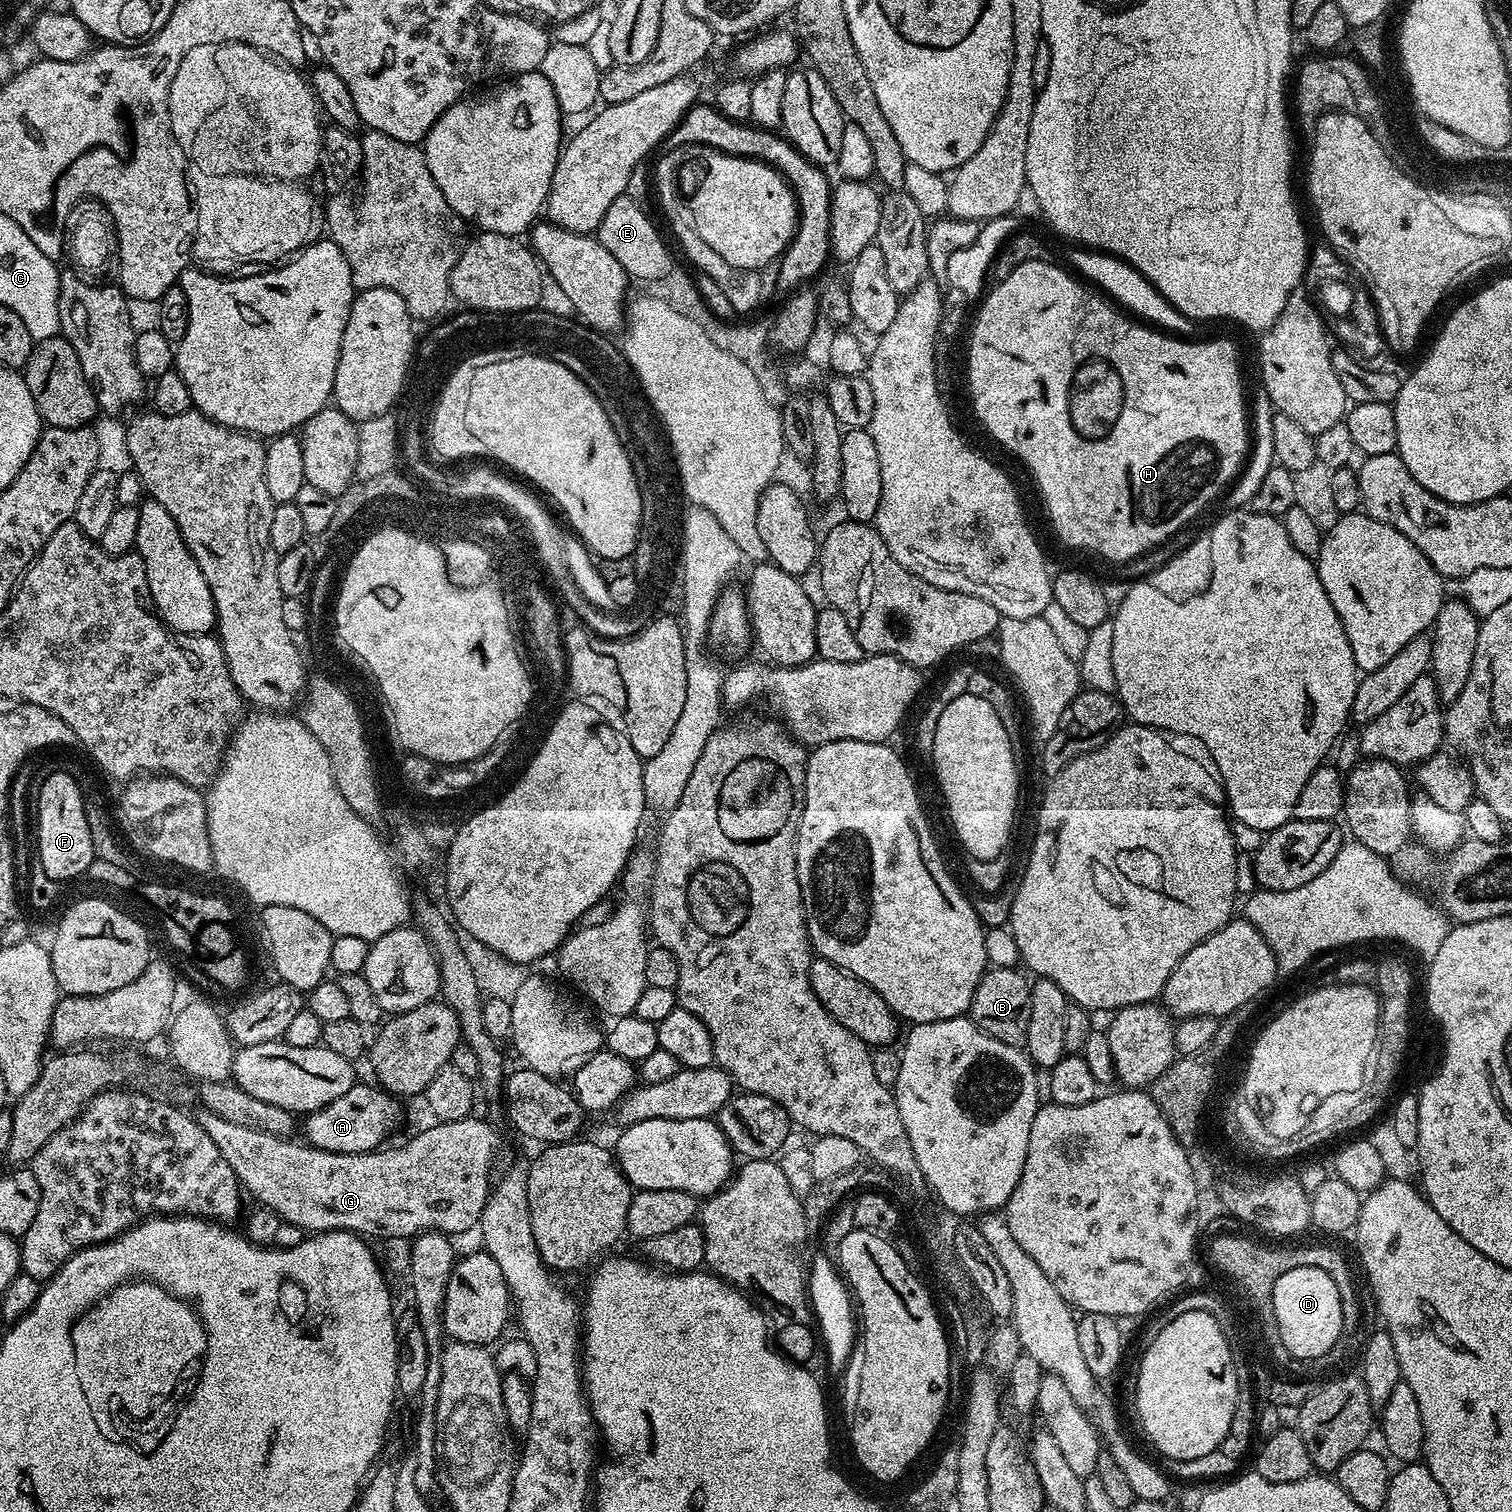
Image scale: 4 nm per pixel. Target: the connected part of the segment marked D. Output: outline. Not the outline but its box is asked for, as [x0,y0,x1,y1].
[1273,1266,1344,1361]

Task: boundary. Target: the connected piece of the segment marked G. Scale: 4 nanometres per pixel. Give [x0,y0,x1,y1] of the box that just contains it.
[198,1111,500,1238]

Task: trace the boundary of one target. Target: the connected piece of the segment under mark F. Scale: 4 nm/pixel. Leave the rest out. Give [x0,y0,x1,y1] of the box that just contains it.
[36,772,96,882]

